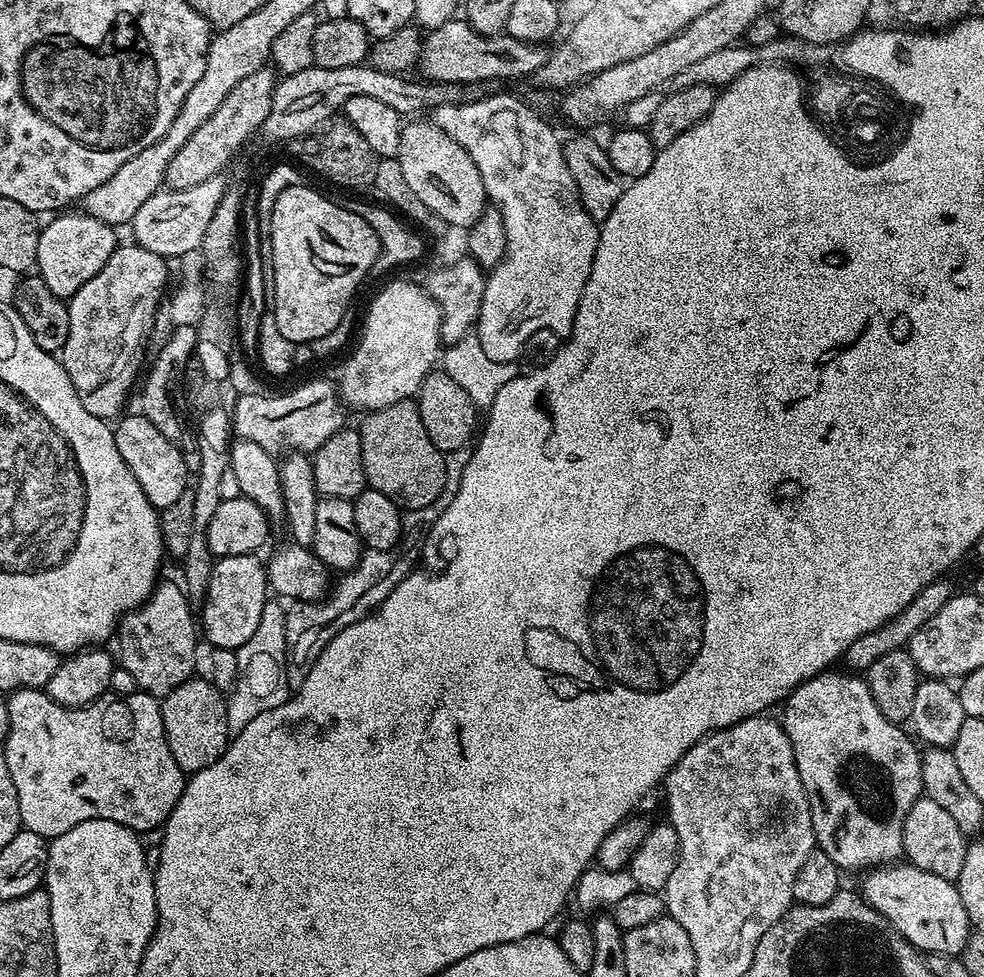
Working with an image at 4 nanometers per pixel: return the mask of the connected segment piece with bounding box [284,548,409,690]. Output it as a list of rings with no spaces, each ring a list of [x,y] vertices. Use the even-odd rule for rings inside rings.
[[[373,548],[361,551],[360,560],[356,563],[355,568],[347,574],[341,575],[337,584],[335,581],[327,599],[323,602],[296,602],[285,611],[286,674],[288,675],[289,689],[295,690],[302,686],[310,666],[316,661],[318,654],[322,654],[322,650],[328,645],[330,638],[334,638],[342,629],[358,622],[363,616],[369,616],[370,613],[376,611],[380,603],[390,594],[390,590],[396,588],[398,582],[402,582],[408,577],[409,569],[407,567],[400,568],[399,562],[394,557],[392,552],[383,552]]]

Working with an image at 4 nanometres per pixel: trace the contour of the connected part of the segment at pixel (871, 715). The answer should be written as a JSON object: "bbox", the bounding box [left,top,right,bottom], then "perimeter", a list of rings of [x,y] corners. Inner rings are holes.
{"bbox":[782,671,924,870],"perimeter":[[[836,671],[821,672],[812,680],[793,688],[782,704],[782,723],[792,743],[798,778],[802,778],[806,798],[810,802],[819,851],[830,854],[832,861],[842,870],[871,870],[901,859],[906,814],[910,814],[910,806],[921,799],[924,791],[920,766],[922,752],[912,745],[913,737],[907,731],[904,733],[901,725],[891,724],[882,710],[878,710],[878,702],[874,702],[870,694],[867,679]]]}

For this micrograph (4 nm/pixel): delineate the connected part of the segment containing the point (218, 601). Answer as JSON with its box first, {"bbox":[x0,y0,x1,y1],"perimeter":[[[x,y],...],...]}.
{"bbox":[198,554,270,648],"perimeter":[[[256,554],[221,556],[213,563],[210,586],[198,612],[198,624],[202,636],[215,648],[241,648],[258,630],[264,607],[270,602],[268,569],[263,559]]]}

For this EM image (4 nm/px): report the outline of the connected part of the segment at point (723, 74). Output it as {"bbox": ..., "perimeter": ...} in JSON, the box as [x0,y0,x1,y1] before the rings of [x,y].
{"bbox":[622,34,835,128],"perimeter":[[[782,34],[760,46],[749,46],[747,44],[735,44],[730,47],[723,47],[717,53],[708,54],[701,61],[694,62],[691,66],[686,66],[686,69],[681,73],[674,74],[673,78],[658,87],[650,90],[649,93],[644,94],[637,101],[632,102],[623,109],[622,116],[625,116],[625,123],[629,127],[646,128],[653,120],[655,110],[665,102],[670,94],[677,93],[679,90],[689,89],[694,85],[710,85],[715,88],[724,88],[737,79],[746,69],[752,68],[758,64],[768,64],[770,60],[777,57],[783,57],[786,62],[791,64],[799,64],[801,61],[813,64],[813,61],[819,65],[828,64],[830,58],[833,57],[835,45],[820,44],[806,42],[804,39],[798,39],[796,36],[789,36]]]}

